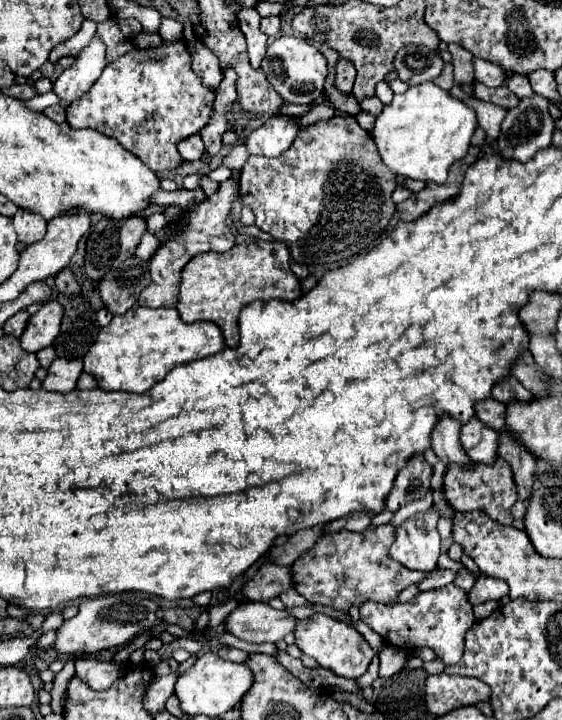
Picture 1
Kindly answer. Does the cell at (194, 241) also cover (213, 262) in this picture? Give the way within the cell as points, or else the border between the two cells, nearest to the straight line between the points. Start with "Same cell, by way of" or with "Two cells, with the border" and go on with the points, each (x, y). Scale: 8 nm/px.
Two cells, with the border (175, 307), (179, 300), (181, 273), (184, 266), (194, 256), (202, 252), (224, 253), (231, 250), (239, 241)

